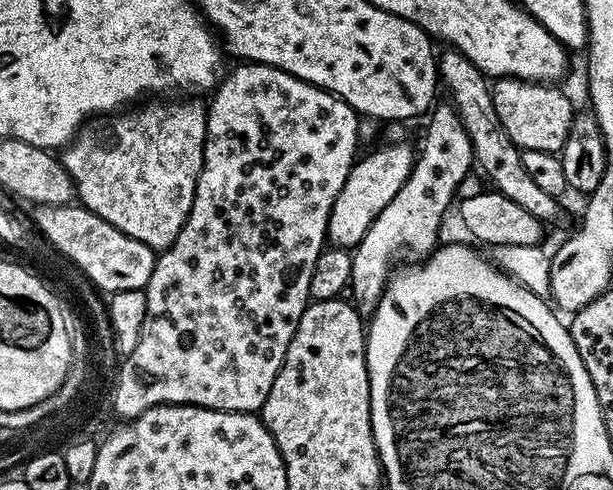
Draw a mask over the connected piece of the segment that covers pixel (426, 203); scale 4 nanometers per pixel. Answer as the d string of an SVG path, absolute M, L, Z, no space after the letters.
M436 105L427 120L423 151L418 151L406 184L401 188L401 192L397 192L397 196L393 196L393 200L389 200L389 204L385 204L385 208L381 208L377 220L373 220L369 232L365 232L351 256L349 294L352 294L350 297L354 305L364 316L375 311L393 268L398 267L404 260L422 260L436 249L440 241L439 225L442 224L451 201L452 206L456 201L455 189L462 184L463 177L470 172L471 166L473 170L475 153L454 106Z

